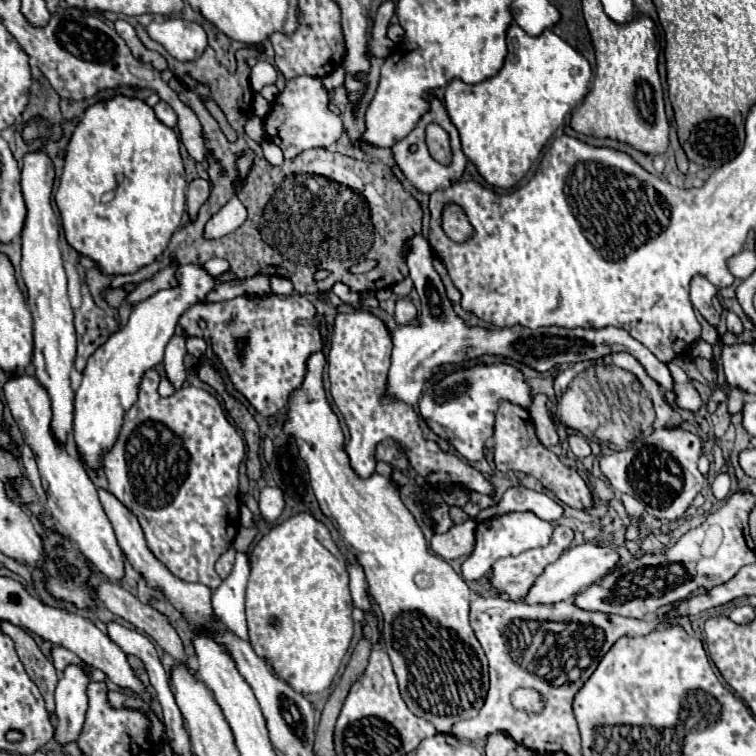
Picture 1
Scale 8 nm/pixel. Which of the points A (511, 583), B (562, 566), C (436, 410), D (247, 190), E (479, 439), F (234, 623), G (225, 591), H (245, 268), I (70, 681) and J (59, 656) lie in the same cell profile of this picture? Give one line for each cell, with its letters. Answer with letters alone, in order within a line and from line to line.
A
B
C E
D H
F G
I
J

